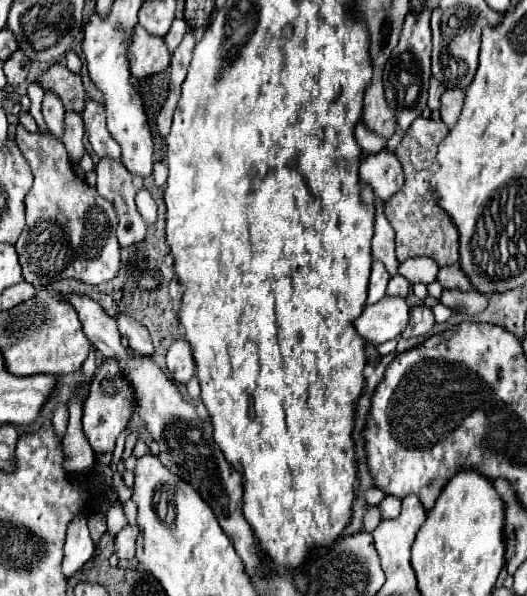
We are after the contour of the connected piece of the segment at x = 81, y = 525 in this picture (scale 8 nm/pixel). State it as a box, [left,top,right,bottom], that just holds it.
[62,514,94,578]

